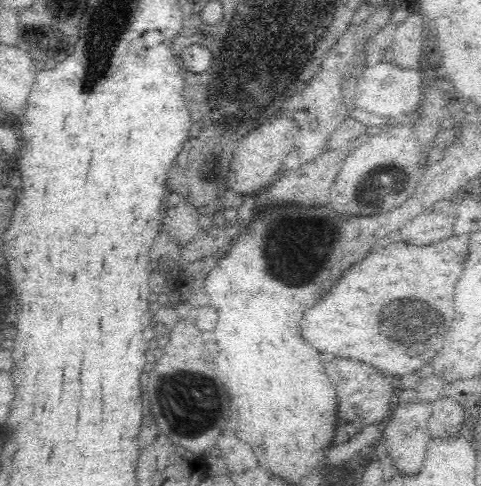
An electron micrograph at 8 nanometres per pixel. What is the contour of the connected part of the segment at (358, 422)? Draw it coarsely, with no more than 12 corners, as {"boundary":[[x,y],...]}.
{"boundary":[[334,358],[334,445],[390,416],[392,384],[372,366]]}

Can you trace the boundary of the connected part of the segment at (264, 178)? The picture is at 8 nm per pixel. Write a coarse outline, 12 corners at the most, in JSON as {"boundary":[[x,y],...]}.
{"boundary":[[266,120],[238,142],[225,182],[240,195],[274,182],[294,124]]}

